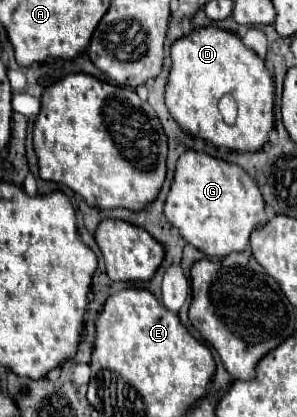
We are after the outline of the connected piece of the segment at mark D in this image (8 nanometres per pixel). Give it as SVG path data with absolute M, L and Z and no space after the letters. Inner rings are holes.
M208 26L208 28L196 28L188 36L178 38L172 48L172 68L166 84L166 106L170 116L190 134L228 150L236 152L256 152L268 142L268 132L274 128L274 82L272 74L264 66L264 60L258 58L258 54L242 44L242 40L228 30ZM230 94L238 104L238 120L236 124L226 124L218 112L218 100Z

